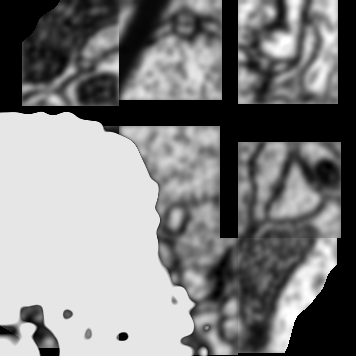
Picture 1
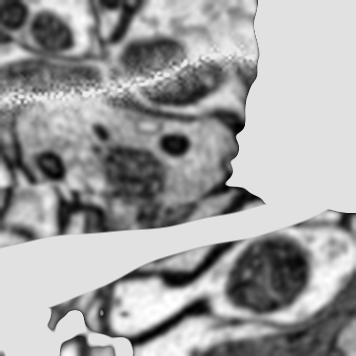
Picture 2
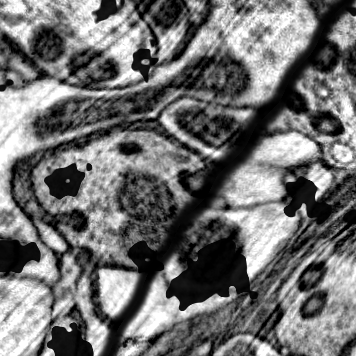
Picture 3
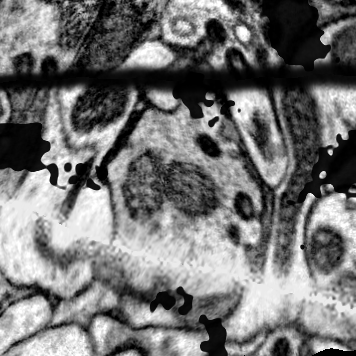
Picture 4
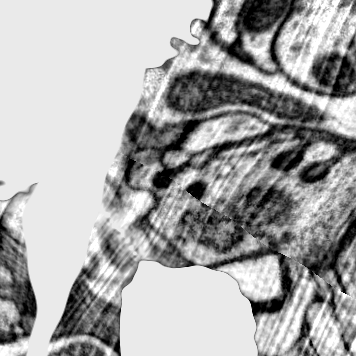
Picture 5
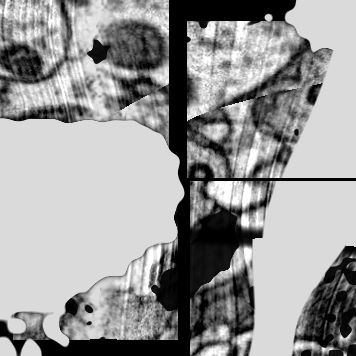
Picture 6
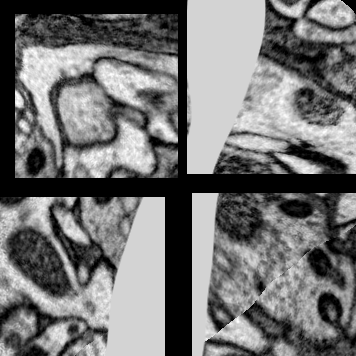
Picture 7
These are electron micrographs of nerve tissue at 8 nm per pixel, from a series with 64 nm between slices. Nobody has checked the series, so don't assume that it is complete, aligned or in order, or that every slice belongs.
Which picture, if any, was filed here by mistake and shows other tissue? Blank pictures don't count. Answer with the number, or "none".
1

